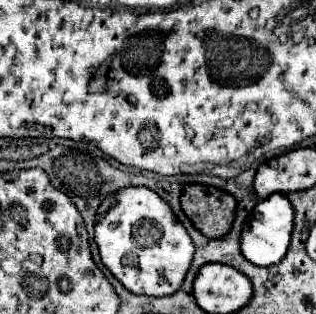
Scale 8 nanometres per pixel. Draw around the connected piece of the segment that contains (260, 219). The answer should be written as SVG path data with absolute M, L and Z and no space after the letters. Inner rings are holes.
M283 193L269 195L267 199L263 199L255 207L253 217L249 217L247 227L243 229L243 235L241 235L241 251L243 251L243 255L251 263L263 265L263 267L279 263L287 255L287 249L289 249L289 243L291 243L293 225L295 225L295 209L293 209L291 201Z

